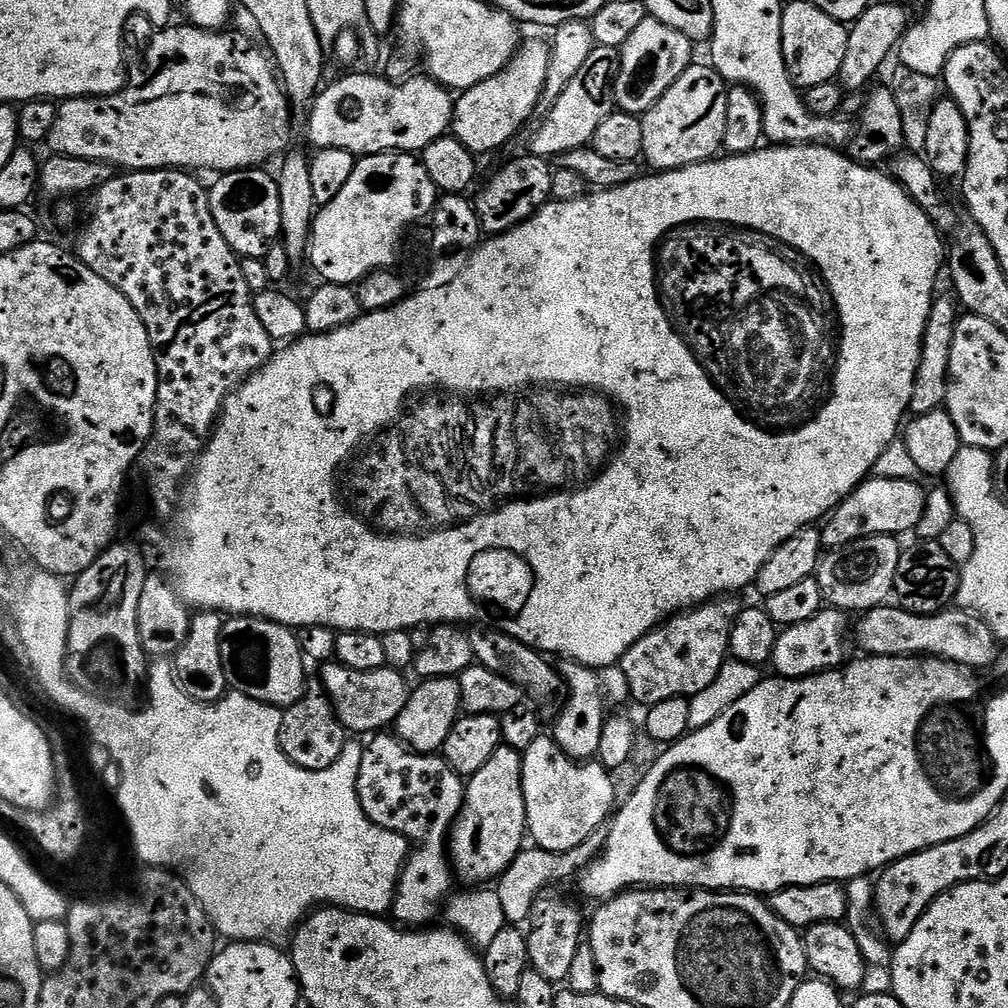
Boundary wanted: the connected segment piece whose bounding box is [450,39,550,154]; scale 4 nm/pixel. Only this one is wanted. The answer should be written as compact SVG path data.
M525 39L520 47L516 49L516 53L512 56L512 61L501 72L486 78L482 82L478 82L476 86L463 89L454 100L451 135L456 136L458 142L462 142L462 146L466 146L473 154L496 152L503 144L510 143L519 134L520 127L532 115L537 115L540 99L542 98L542 90L546 86L546 70L550 66L548 49L549 45L545 41L543 44L540 40Z

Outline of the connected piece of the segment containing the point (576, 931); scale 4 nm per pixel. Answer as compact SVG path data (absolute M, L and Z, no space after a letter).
M545 890L532 904L532 914L526 921L528 938L528 962L531 968L538 970L553 986L565 983L570 974L574 954L578 954L582 937L586 932L586 920L580 917L580 908L572 900L567 900L560 890Z

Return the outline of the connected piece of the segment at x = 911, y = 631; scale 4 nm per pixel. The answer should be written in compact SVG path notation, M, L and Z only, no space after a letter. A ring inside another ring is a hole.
M899 606L872 608L854 624L854 644L868 656L937 656L969 670L987 669L998 659L998 641L987 622L959 606L932 616L907 612ZM893 607L893 608L892 608Z

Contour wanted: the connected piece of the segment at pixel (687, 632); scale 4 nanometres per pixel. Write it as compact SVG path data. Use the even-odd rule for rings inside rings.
M717 598L703 606L693 607L677 615L668 617L659 628L647 632L626 654L621 658L619 668L624 671L624 683L627 695L633 696L643 706L651 706L658 702L666 702L666 698L683 696L691 698L697 696L722 670L725 660L729 659L728 643L733 618L739 614L741 605L735 604L732 598Z

